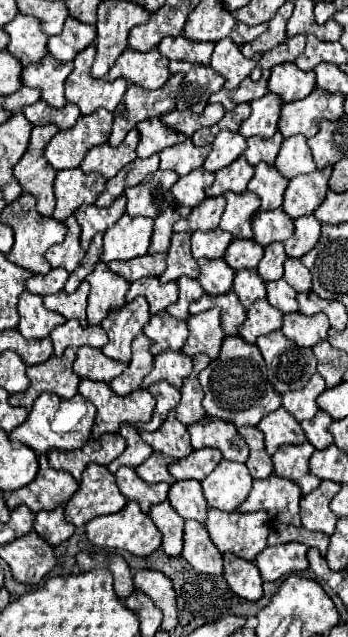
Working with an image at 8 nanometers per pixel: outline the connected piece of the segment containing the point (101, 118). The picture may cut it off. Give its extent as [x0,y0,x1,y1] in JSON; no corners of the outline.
[44,103,124,171]

